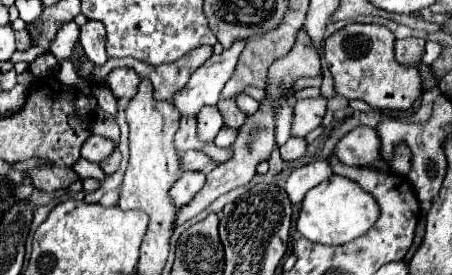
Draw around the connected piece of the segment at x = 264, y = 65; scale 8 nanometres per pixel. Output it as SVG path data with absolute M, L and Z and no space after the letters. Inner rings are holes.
M283 23L279 29L273 29L265 35L251 37L245 41L245 49L239 57L235 73L225 83L221 95L225 99L237 97L245 87L261 87L265 89L269 83L267 71L273 61L285 57L295 45L299 29Z

